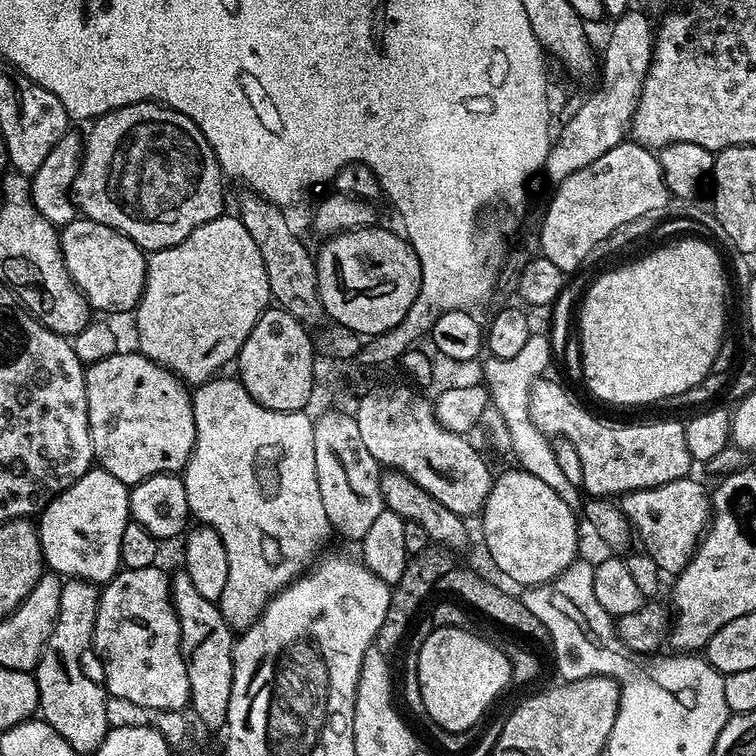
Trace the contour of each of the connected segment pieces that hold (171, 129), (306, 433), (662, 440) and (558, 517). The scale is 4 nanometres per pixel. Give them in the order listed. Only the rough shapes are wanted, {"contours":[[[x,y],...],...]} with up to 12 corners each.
{"contours":[[[155,100],[96,117],[72,187],[151,254],[223,215],[192,119]],[[192,392],[188,511],[222,538],[234,630],[330,533],[307,411]],[[556,380],[529,414],[576,451],[589,497],[619,498],[693,470],[684,424],[619,424]],[[512,466],[484,503],[484,544],[519,586],[577,559],[577,513]]]}

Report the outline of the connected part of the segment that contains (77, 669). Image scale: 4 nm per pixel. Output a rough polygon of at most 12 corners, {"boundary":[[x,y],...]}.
{"boundary":[[68,578],[34,669],[39,715],[95,754],[110,697],[88,677],[101,589]]}

